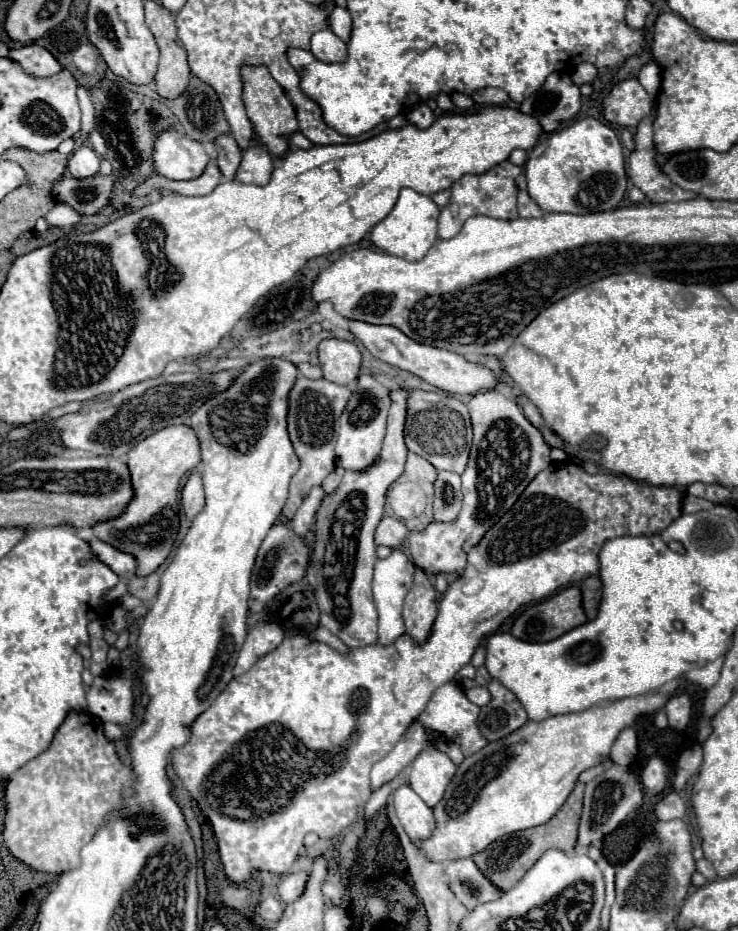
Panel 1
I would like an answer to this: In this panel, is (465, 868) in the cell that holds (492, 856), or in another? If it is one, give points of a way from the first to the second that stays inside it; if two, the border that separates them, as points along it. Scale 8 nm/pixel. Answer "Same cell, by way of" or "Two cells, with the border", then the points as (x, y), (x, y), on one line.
Two cells, with the border (472, 858), (477, 867), (485, 874), (485, 877), (488, 877), (489, 881), (492, 881), (502, 892)

